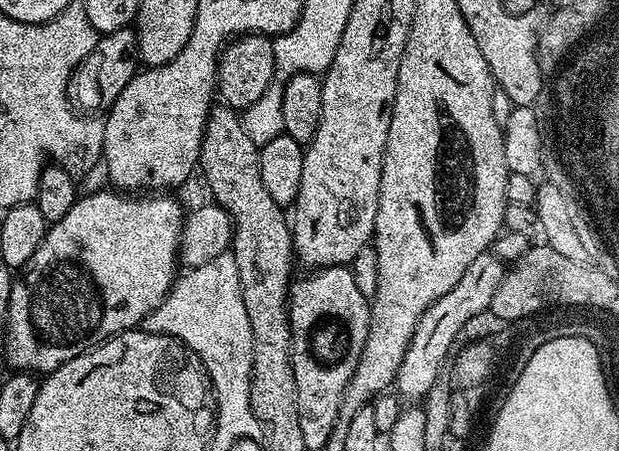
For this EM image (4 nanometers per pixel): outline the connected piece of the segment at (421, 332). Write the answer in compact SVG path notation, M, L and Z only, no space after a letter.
M494 252L477 256L477 260L465 268L461 280L457 280L457 284L453 284L453 288L449 288L449 292L445 292L445 296L441 296L441 300L434 302L421 316L393 383L394 389L404 399L426 399L429 388L433 388L433 384L444 373L456 349L457 332L461 332L469 316L477 316L477 312L491 309L493 292L497 292L497 284L501 284L504 273L505 263Z

